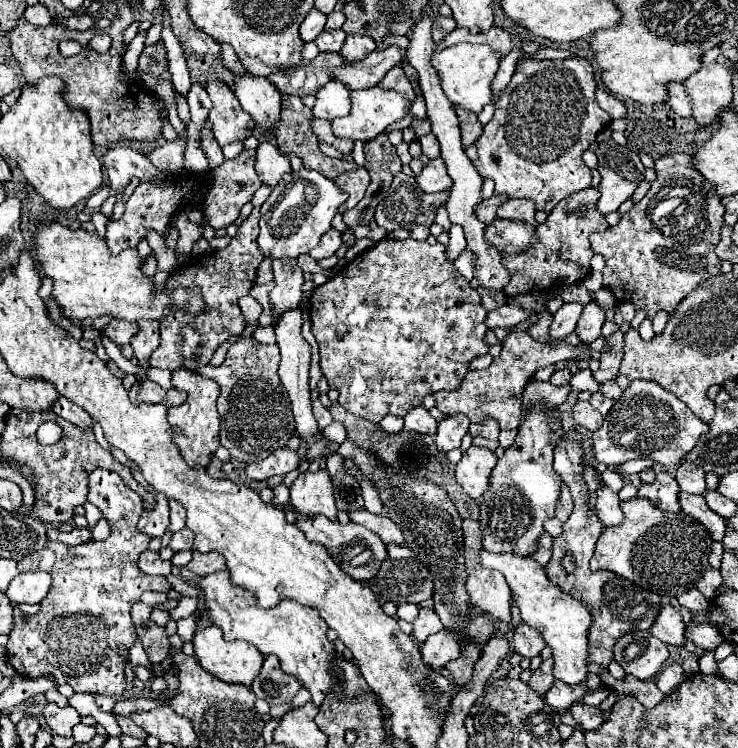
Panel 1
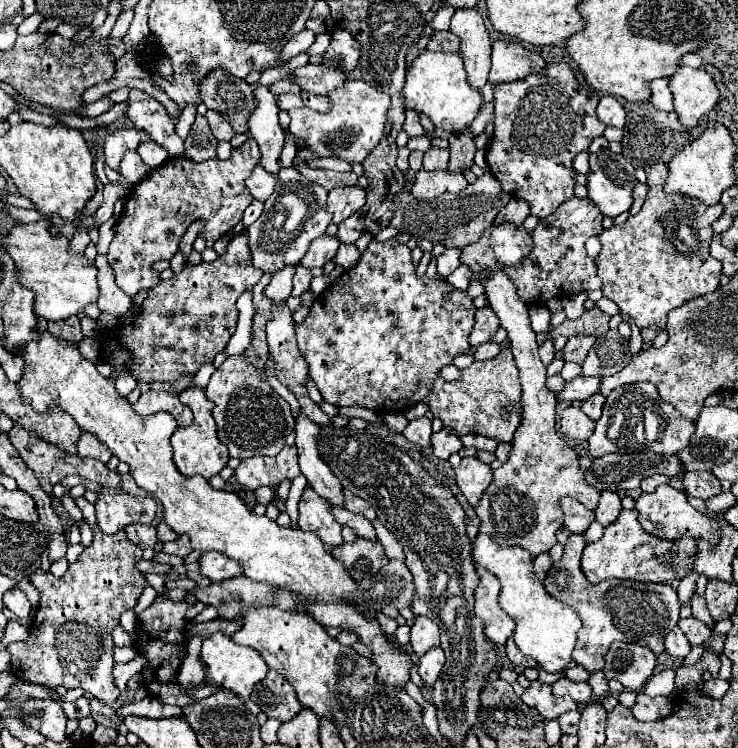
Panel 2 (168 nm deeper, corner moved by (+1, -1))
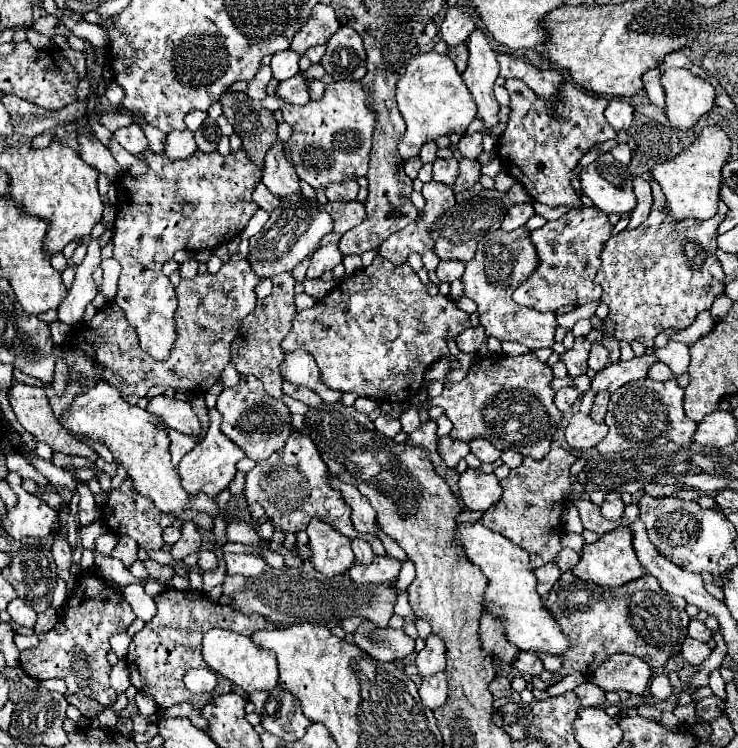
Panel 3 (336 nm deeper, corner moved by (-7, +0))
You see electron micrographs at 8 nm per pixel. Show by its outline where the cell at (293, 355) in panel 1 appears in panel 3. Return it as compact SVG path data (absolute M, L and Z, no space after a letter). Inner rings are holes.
M329 476L329 484L333 488L339 488L345 502L351 506L351 510L353 510L351 522L357 528L357 532L375 534L375 516L377 516L377 512L373 510L369 500L363 494L359 494L355 488L341 488L343 480L337 480L337 476Z

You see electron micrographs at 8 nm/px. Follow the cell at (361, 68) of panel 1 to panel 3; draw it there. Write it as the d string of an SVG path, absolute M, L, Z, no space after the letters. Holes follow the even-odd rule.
M299 72L293 78L281 82L277 86L277 94L289 104L307 104L309 102L309 80L305 78L303 72Z

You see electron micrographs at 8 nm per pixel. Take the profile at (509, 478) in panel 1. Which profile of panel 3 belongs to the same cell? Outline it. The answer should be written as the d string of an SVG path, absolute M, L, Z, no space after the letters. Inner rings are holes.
M557 440L551 442L551 450L543 460L523 458L519 468L513 468L507 478L501 480L503 496L483 514L483 524L513 544L521 546L531 556L531 568L539 568L551 560L561 550L561 530L563 530L563 510L575 502L573 482L575 478L569 474L569 468L575 464L575 456L571 450L559 446Z

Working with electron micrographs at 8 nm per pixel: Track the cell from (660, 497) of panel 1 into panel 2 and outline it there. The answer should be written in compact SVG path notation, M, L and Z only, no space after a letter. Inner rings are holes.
M659 485L653 493L643 493L637 499L635 509L639 513L641 527L647 533L651 533L651 535L655 535L659 539L675 541L675 539L681 539L681 537L691 537L695 541L705 539L709 545L719 545L719 541L721 541L721 525L719 525L719 521L699 513L697 509L693 509L687 503L687 495L683 491L671 487L671 485Z

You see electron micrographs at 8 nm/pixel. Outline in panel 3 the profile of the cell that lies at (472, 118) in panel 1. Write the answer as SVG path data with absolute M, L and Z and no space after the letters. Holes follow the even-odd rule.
M463 158L459 162L459 176L457 176L455 184L453 184L453 190L461 192L461 190L473 188L473 184L479 180L479 176L481 176L481 164L477 160Z

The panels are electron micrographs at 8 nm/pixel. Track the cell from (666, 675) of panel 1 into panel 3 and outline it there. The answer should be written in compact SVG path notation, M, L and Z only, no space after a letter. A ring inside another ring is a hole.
M665 674L655 676L655 678L651 680L651 684L649 684L649 694L651 694L651 696L655 696L655 698L659 698L659 700L669 698L669 696L671 696L671 692L673 692L673 688L671 688L669 678L667 678Z

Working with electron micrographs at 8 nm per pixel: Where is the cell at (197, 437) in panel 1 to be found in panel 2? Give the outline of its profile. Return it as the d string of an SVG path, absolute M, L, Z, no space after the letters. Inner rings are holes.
M185 389L181 395L179 395L179 401L183 405L187 405L195 419L191 423L191 427L179 427L173 437L171 437L171 447L173 447L173 463L175 467L179 469L179 473L183 473L185 477L195 477L195 475L201 475L205 479L211 479L213 475L217 475L229 461L229 453L225 449L225 445L217 439L217 429L215 429L215 421L211 417L211 401L207 401L205 397L205 391L203 389Z

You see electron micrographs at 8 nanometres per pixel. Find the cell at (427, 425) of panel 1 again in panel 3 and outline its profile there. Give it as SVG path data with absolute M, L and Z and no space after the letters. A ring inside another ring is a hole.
M435 420L421 424L421 428L415 430L413 434L409 434L409 438L417 446L423 446L427 450L437 450L437 424L435 424Z

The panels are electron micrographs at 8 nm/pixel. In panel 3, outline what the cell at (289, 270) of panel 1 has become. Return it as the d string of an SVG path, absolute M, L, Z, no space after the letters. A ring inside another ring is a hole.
M285 352L283 364L279 364L279 372L287 382L311 388L323 398L323 402L337 402L341 398L337 390L331 390L323 384L317 364L309 352Z

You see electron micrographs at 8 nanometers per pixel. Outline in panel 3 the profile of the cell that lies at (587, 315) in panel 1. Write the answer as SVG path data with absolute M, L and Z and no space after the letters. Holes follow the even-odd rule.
M575 338L575 346L561 356L563 364L565 364L567 370L569 370L569 376L585 374L589 350L591 350L591 342L589 342L587 338Z

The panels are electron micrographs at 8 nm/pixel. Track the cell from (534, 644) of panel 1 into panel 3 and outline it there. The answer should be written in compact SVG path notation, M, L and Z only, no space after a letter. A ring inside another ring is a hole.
M519 652L519 656L515 658L513 666L515 666L521 674L531 674L531 676L543 672L543 662L541 662L541 658L539 658L537 654L533 654L533 652Z

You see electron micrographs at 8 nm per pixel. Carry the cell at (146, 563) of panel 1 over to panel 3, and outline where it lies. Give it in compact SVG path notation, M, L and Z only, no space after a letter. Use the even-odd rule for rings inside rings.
M145 560L143 564L145 564L149 576L151 576L153 580L157 580L157 582L169 582L169 580L175 576L175 570L173 570L171 566L159 564L159 562L155 562L155 560Z

